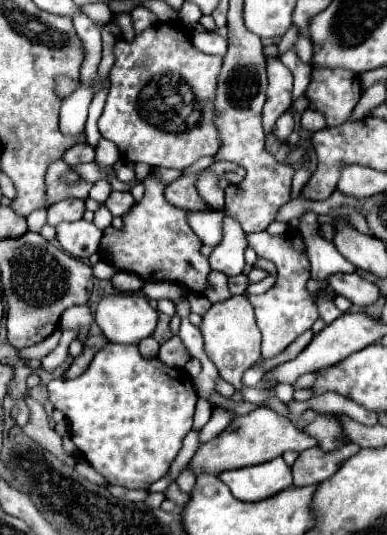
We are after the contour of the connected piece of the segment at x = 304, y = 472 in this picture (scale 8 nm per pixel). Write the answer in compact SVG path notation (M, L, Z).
M348 443L348 447L340 447L340 451L332 451L330 455L324 455L318 447L306 449L298 455L292 471L294 471L294 487L306 487L306 485L318 485L324 479L332 477L338 467L356 455L360 447L356 443Z

